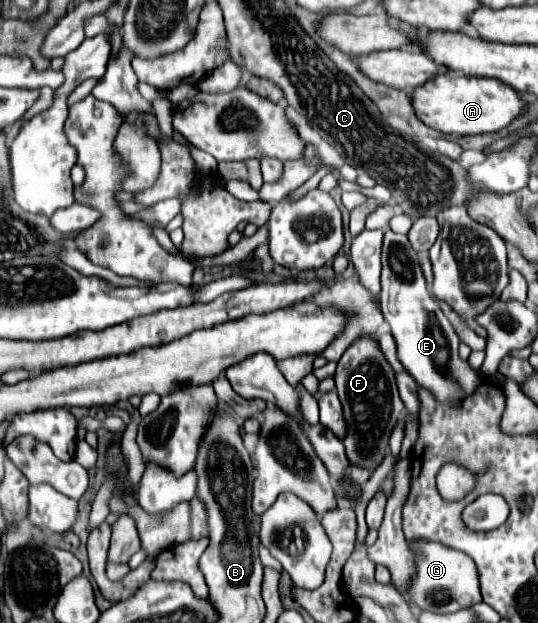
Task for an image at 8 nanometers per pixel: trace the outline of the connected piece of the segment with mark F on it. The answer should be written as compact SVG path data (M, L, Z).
M360 336L350 344L342 360L338 362L334 380L348 426L348 436L344 438L348 460L350 464L374 470L388 450L390 432L394 430L398 418L404 414L404 404L398 396L394 370L384 358L374 336Z

